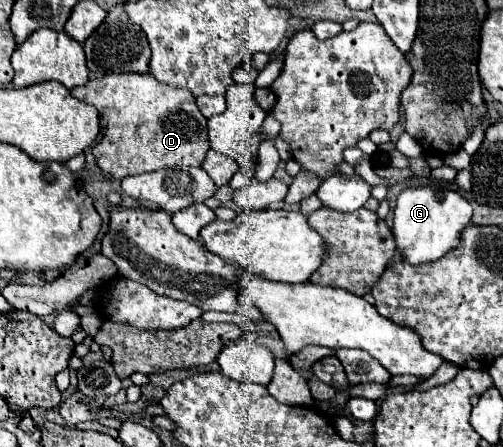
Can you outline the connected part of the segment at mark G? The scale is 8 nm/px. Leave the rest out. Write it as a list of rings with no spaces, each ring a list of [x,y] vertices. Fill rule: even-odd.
[[[418,186],[404,188],[398,194],[394,208],[394,240],[408,264],[426,264],[444,256],[448,250],[456,248],[460,232],[472,218],[470,202],[456,190],[438,186]]]

